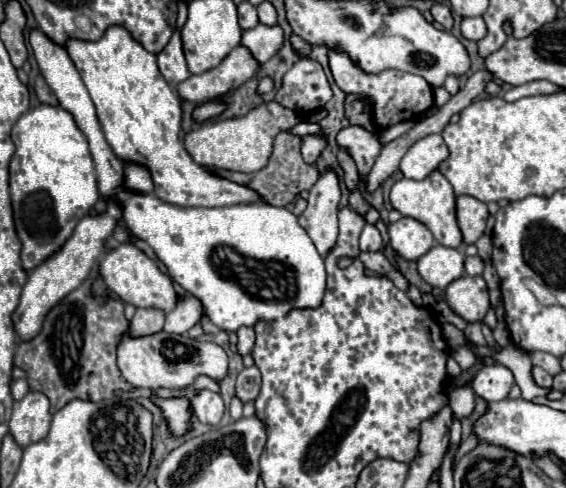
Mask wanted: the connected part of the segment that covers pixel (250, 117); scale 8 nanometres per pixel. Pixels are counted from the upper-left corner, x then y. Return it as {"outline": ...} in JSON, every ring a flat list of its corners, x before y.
{"outline":[[269,102,269,104,253,108,247,116,203,124,197,130,191,130,189,134,185,134,183,144,197,164,249,174,249,172,257,172,263,166,267,166,275,136,283,130,291,130,299,122,301,122,301,116,297,112,283,108,277,102]]}

